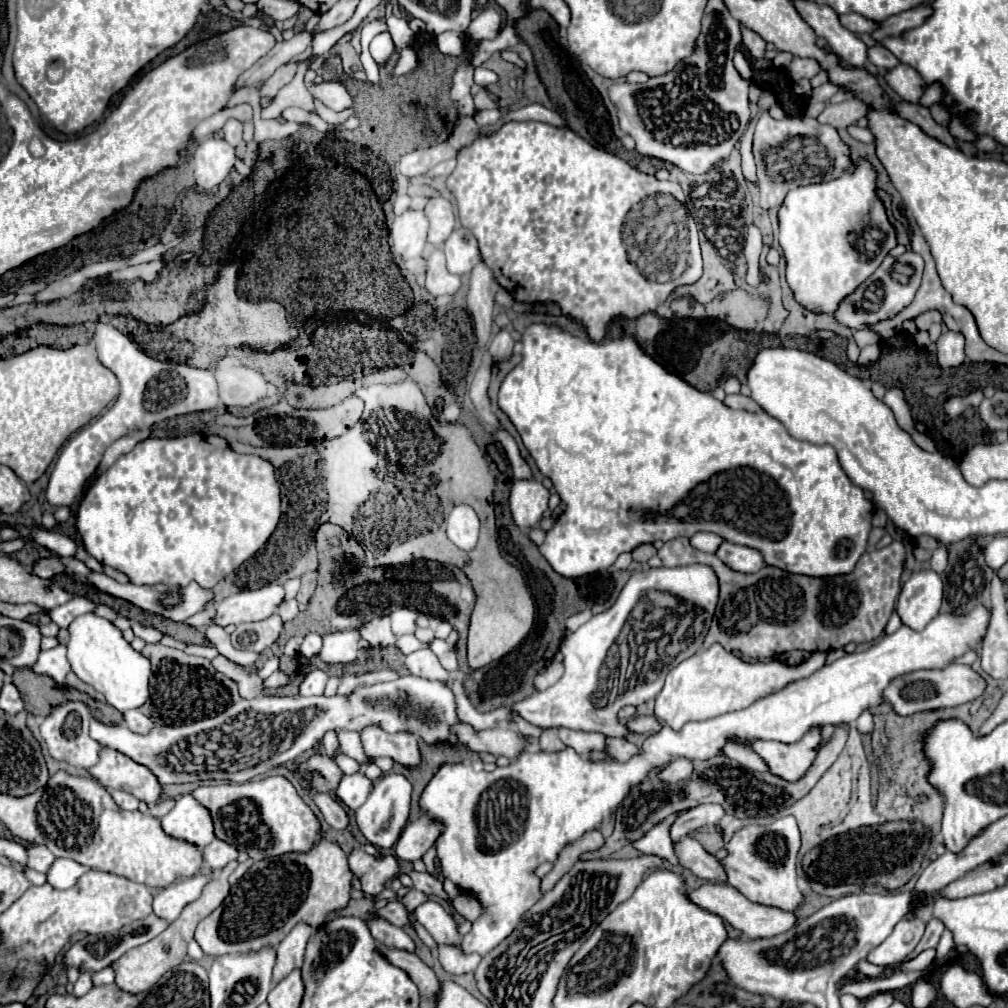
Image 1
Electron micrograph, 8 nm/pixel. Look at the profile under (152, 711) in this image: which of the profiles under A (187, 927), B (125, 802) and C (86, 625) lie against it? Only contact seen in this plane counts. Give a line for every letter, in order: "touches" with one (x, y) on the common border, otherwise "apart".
A: apart
B: apart
C: touches (150, 663)

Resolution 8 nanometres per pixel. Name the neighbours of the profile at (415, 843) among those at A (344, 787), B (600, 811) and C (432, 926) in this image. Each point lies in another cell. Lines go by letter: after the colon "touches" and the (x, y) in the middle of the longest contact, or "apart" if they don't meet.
A: apart
B: touches (436, 824)
C: apart

